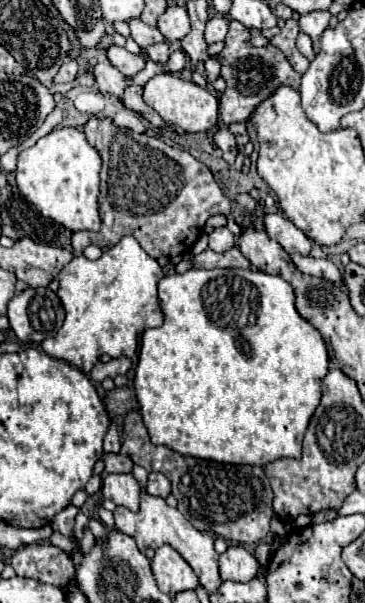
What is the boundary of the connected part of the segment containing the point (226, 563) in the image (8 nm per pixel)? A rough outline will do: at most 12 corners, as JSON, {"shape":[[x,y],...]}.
{"shape":[[230,546],[220,556],[222,580],[246,582],[260,564],[242,546]]}

